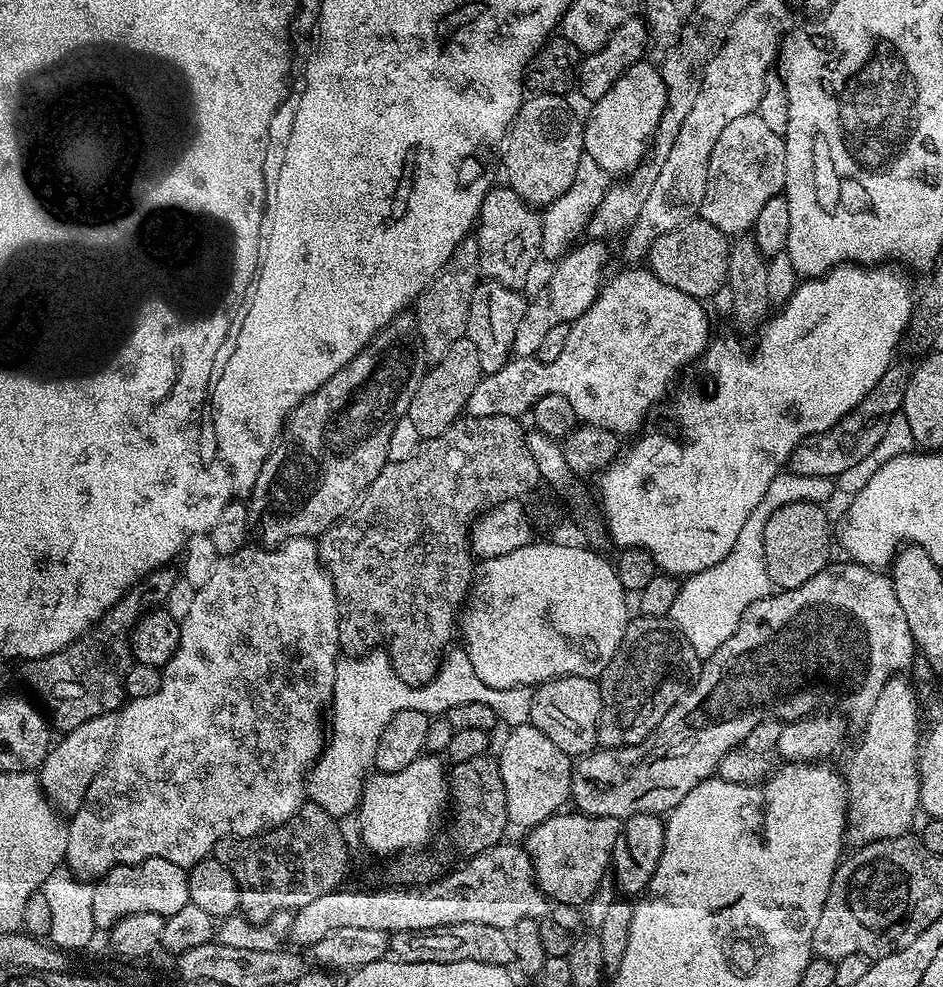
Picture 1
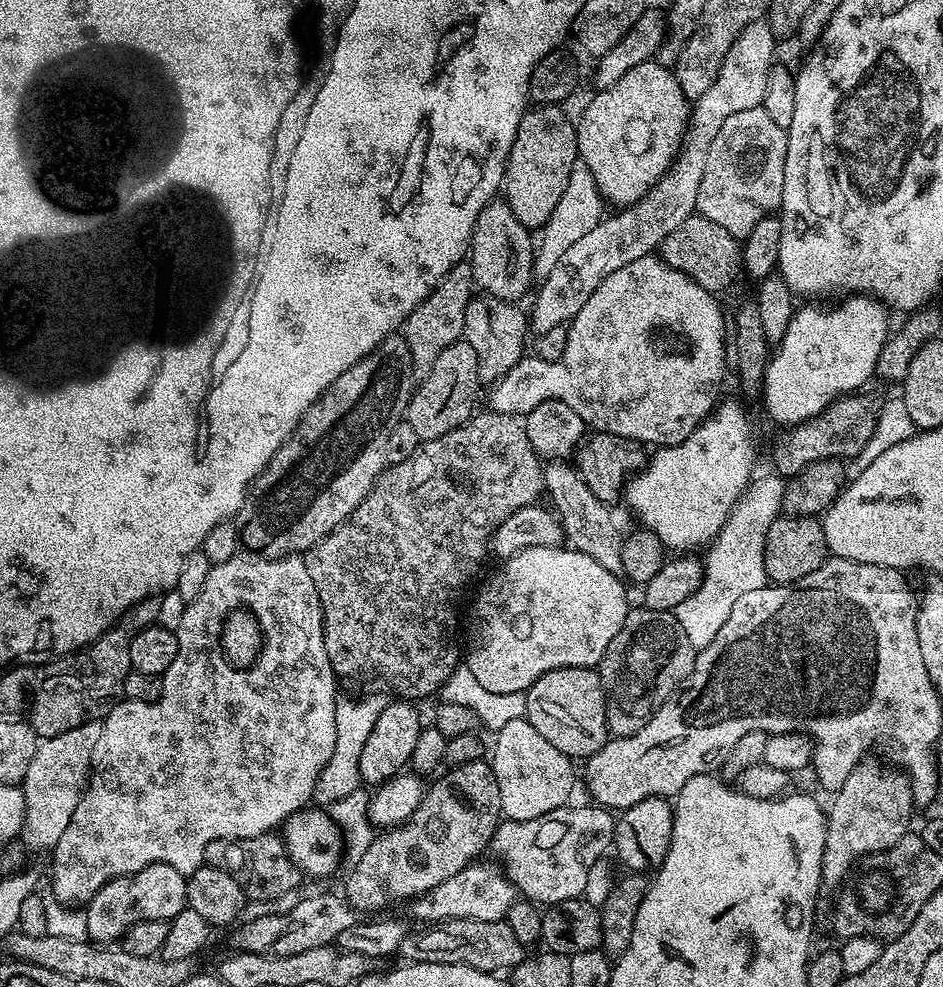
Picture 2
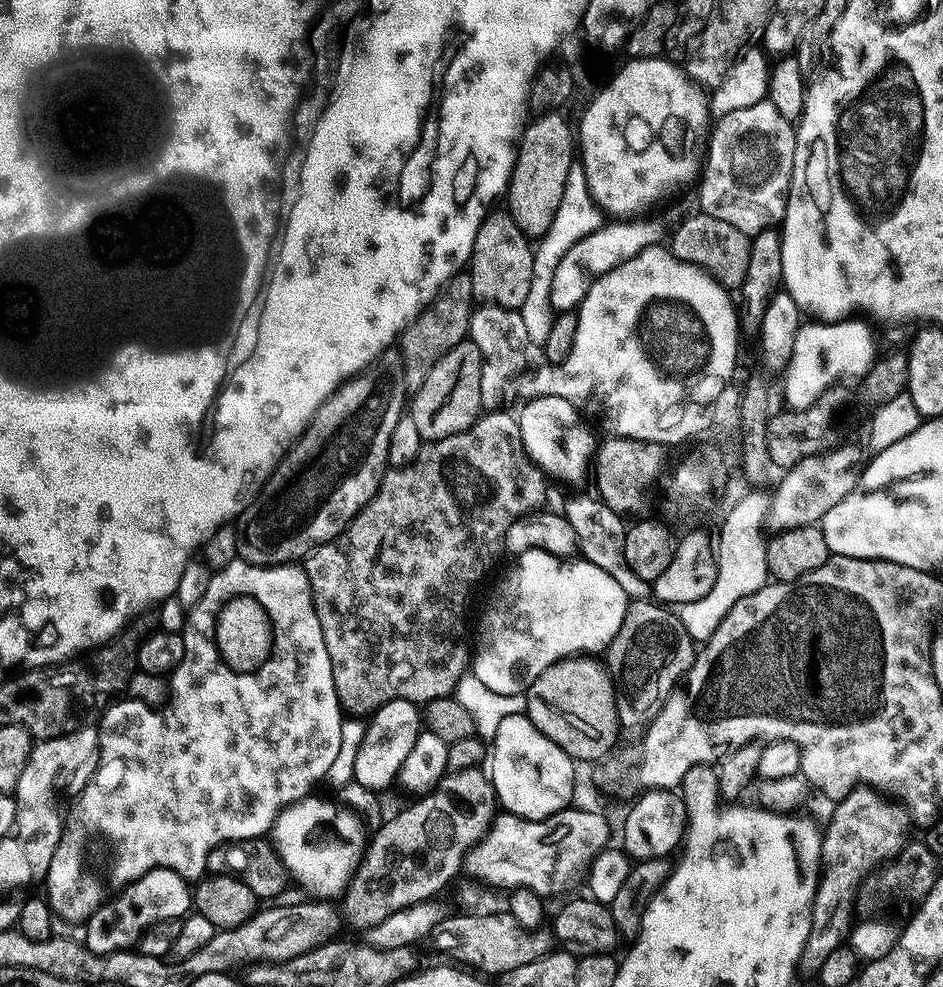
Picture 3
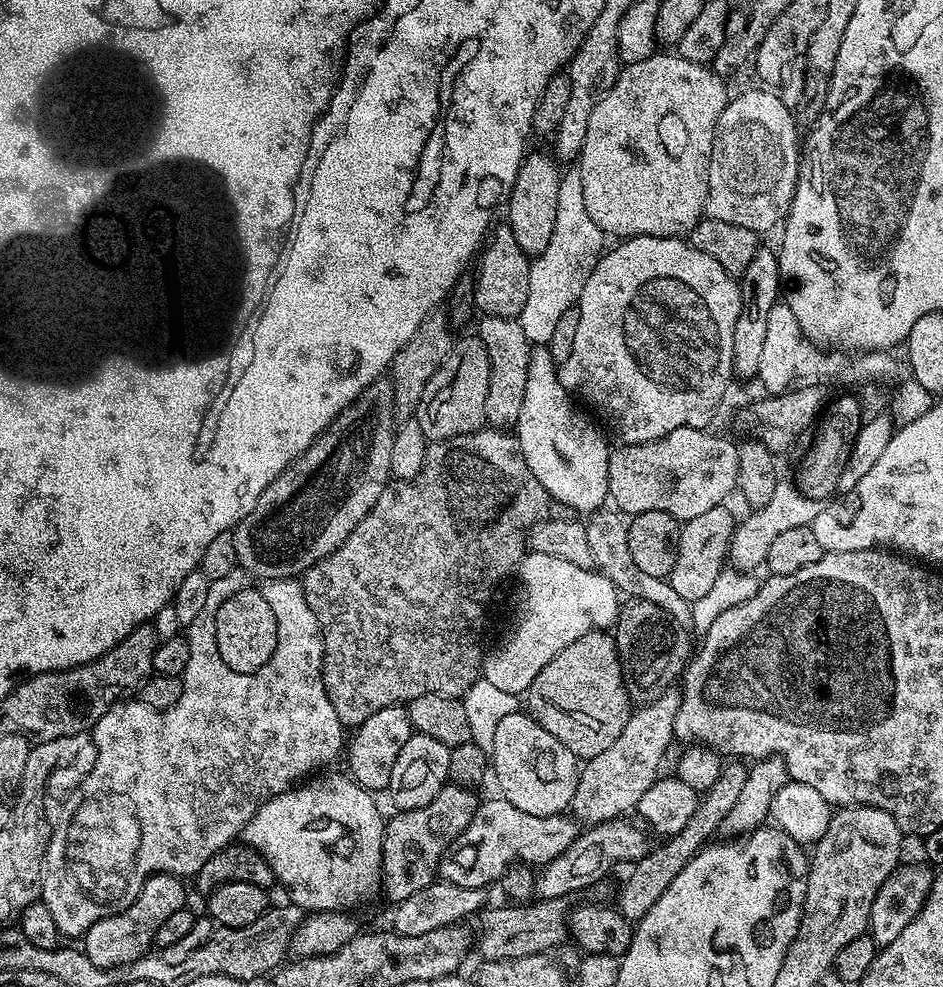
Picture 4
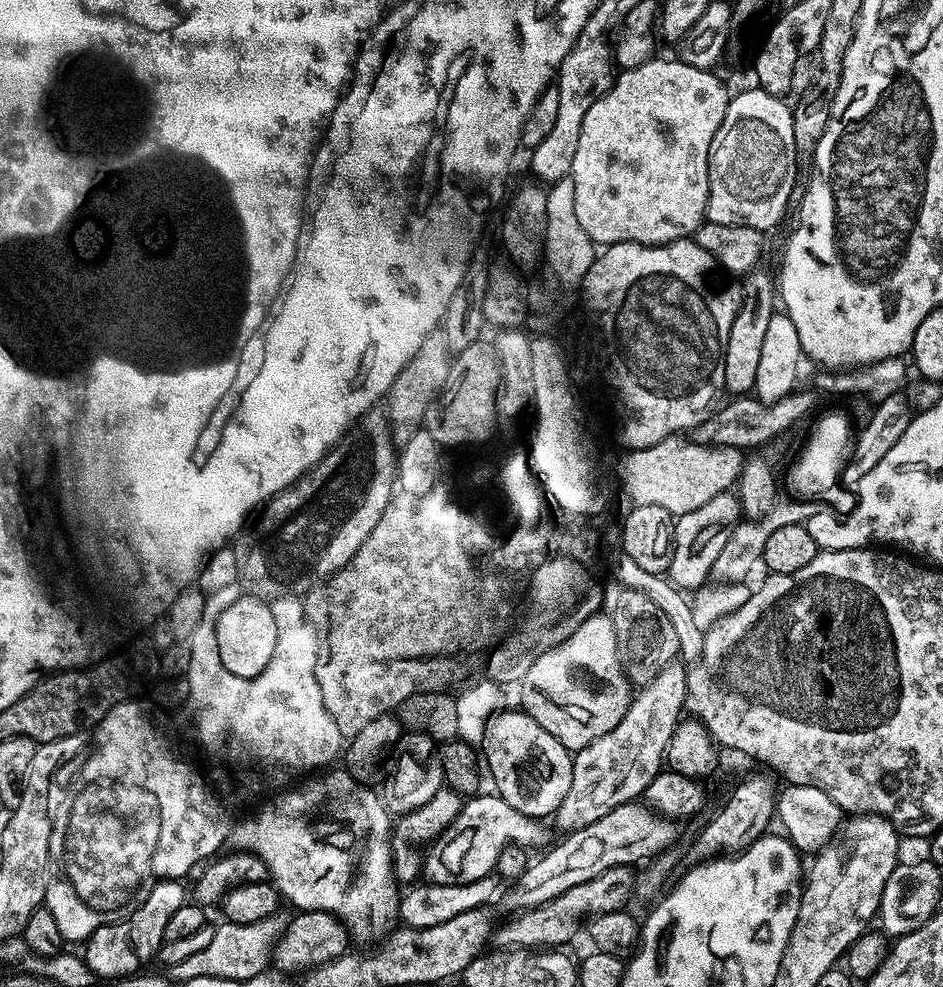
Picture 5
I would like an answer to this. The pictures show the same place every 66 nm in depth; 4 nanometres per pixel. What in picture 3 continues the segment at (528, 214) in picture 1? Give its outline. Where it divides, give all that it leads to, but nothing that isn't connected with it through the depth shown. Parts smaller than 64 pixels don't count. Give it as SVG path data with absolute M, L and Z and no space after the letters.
M489 211L485 215L482 226L478 226L478 234L474 238L474 250L470 261L472 295L480 304L519 310L522 302L526 302L530 278L534 278L534 248L531 243L528 245L528 240L524 237L525 229L516 223L515 215L507 211L496 211Z

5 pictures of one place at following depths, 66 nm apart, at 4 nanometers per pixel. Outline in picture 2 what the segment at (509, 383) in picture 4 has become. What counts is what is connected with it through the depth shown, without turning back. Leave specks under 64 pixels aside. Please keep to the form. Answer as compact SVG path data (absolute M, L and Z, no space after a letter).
M487 294L473 295L472 301L466 306L463 339L472 344L474 354L478 354L478 374L481 385L493 385L526 356L524 339L530 336L530 320L520 307L519 303L494 298Z

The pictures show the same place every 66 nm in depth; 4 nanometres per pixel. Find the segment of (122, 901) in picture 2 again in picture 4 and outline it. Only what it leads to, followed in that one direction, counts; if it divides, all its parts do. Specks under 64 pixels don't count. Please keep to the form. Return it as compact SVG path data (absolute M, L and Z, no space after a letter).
M167 874L149 876L138 898L129 908L94 922L94 926L84 931L82 950L86 958L90 958L94 966L121 968L138 958L149 955L158 934L158 926L162 926L162 922L166 922L166 918L170 918L174 910L185 907L184 884L185 881L179 876Z

